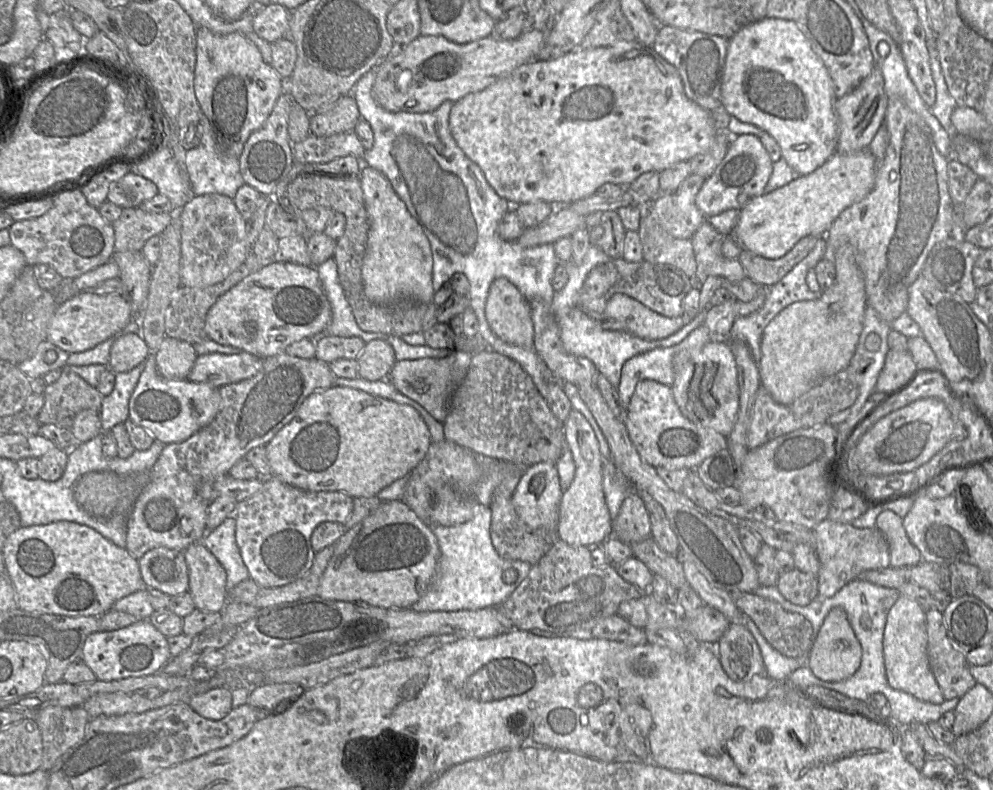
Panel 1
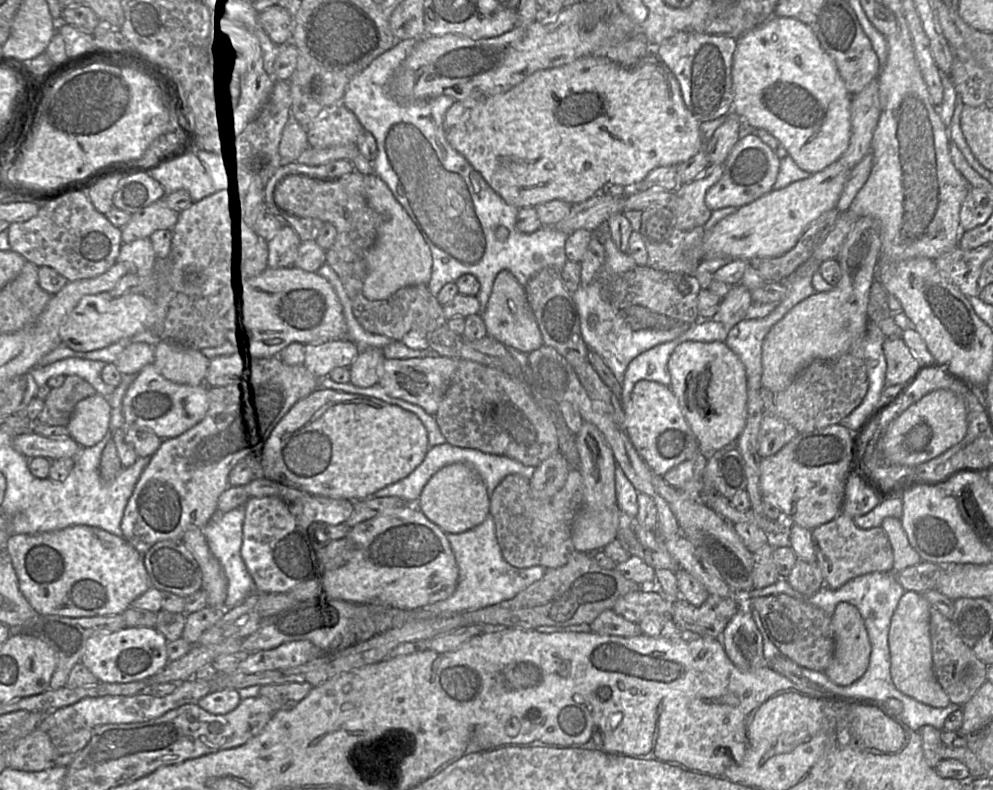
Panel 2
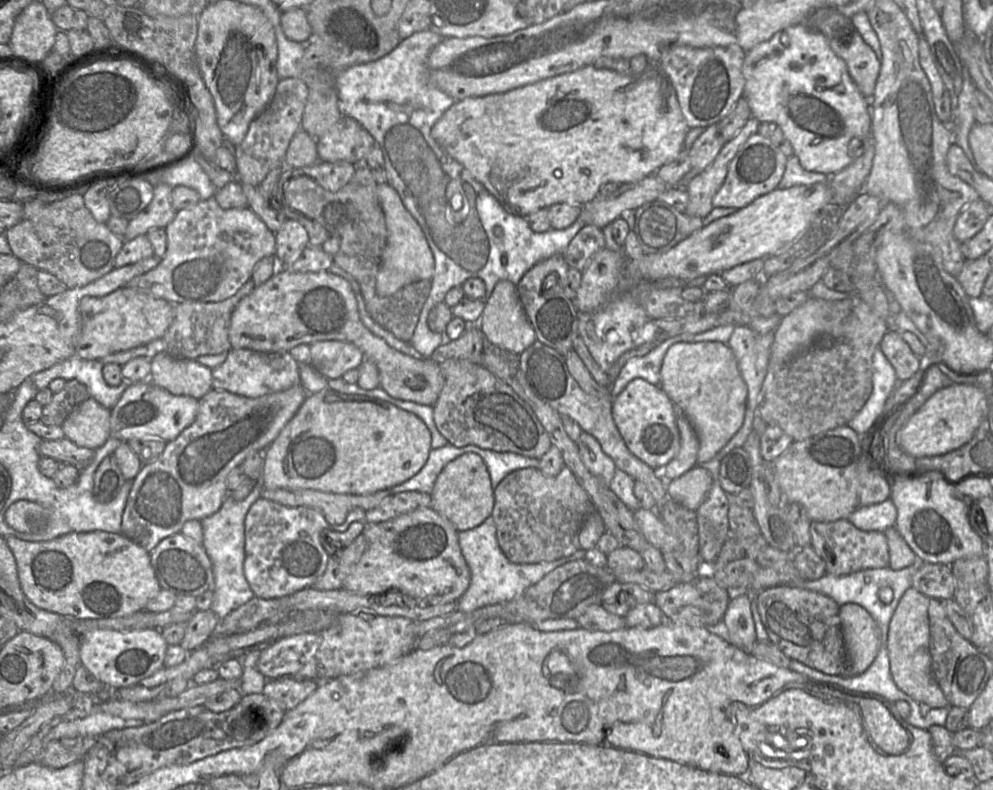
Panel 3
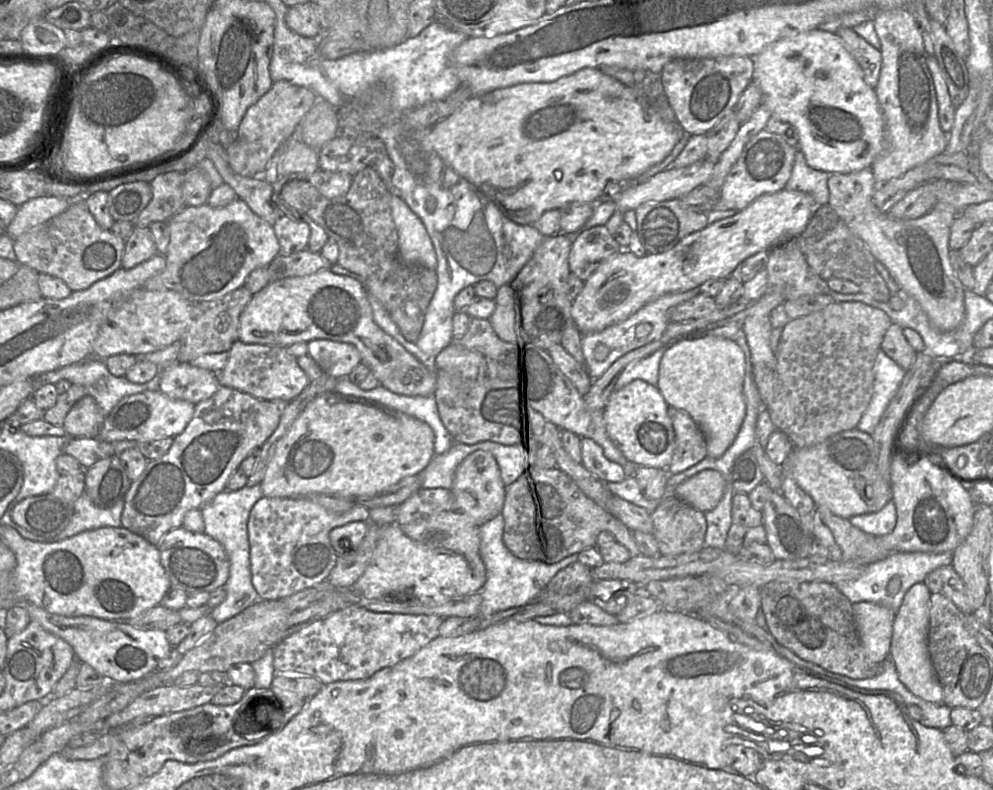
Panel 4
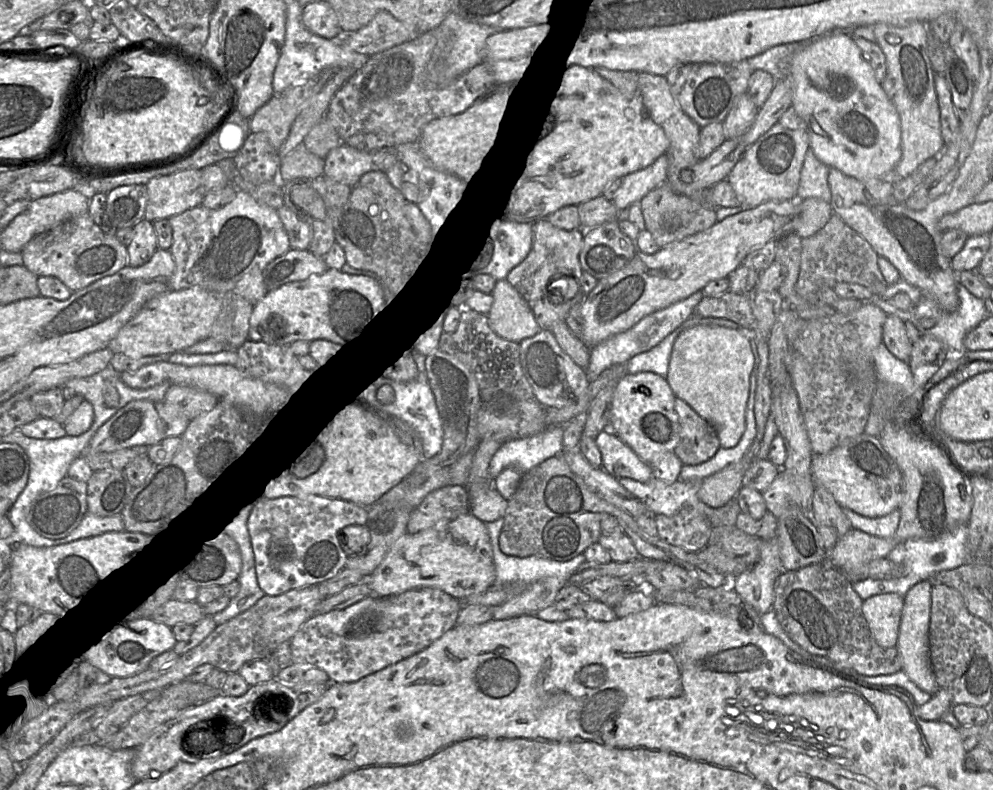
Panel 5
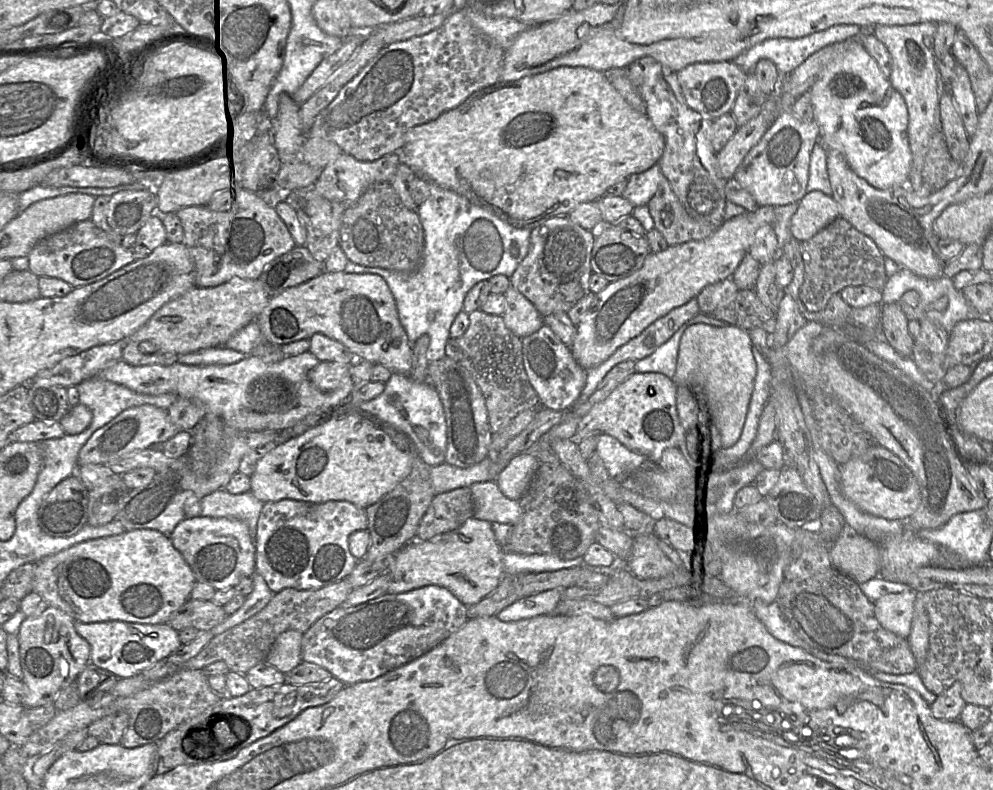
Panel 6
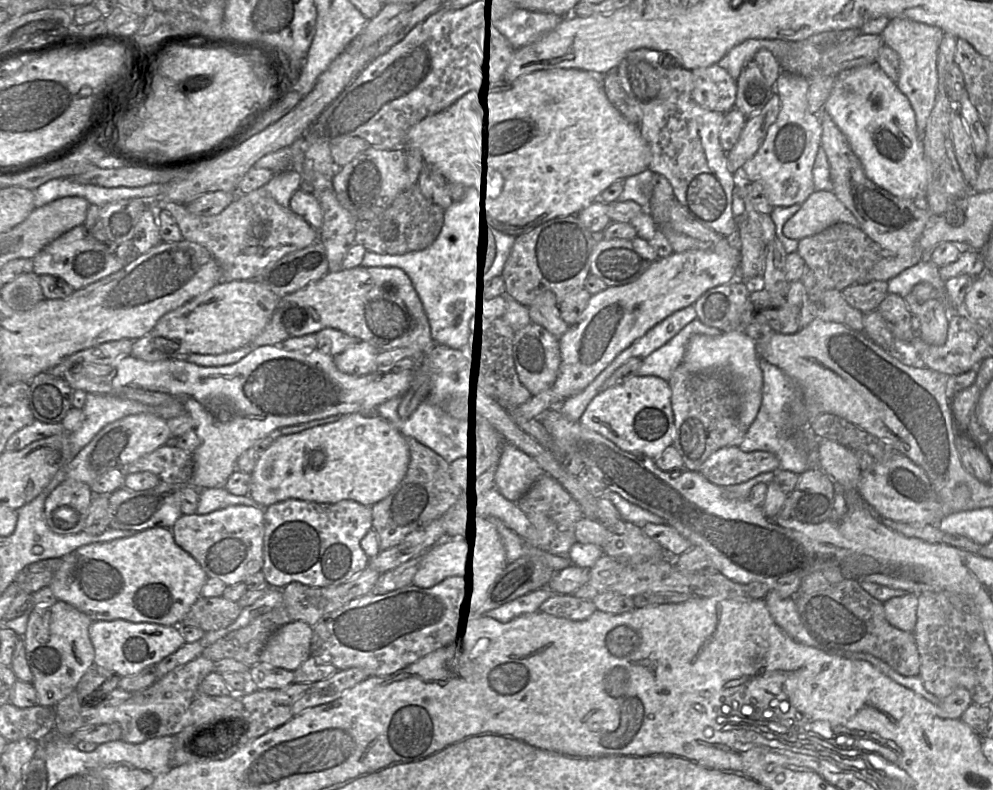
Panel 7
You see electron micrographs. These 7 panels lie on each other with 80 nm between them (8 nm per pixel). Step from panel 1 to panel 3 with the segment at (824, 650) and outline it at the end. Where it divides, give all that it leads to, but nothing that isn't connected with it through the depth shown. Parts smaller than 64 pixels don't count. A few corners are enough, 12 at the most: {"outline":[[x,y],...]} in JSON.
{"outline":[[860,605],[840,606],[847,668],[857,676],[873,663],[879,629]]}

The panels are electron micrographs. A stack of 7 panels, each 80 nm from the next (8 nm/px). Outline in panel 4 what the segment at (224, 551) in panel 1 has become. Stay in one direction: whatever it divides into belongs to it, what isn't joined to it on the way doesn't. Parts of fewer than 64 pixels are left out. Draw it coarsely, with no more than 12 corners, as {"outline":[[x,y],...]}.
{"outline":[[260,483],[223,490],[202,507],[204,533],[225,549],[219,624],[260,599],[252,585],[248,518]]}

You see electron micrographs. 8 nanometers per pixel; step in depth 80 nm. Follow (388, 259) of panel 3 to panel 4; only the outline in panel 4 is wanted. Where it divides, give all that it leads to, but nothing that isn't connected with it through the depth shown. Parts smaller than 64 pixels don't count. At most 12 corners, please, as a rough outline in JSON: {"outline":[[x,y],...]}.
{"outline":[[391,197],[402,263],[435,270],[436,254],[420,218]]}

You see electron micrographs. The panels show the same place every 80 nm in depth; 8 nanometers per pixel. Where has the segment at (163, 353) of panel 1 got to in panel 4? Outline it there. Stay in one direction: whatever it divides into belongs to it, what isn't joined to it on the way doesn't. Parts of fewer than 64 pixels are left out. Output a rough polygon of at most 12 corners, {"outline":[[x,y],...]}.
{"outline":[[176,362],[158,376],[158,390],[198,404],[221,386],[217,374]]}

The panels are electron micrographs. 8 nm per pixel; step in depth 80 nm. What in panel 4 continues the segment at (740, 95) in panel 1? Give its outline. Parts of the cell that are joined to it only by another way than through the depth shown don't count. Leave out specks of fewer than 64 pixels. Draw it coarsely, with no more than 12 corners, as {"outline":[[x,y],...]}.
{"outline":[[837,33],[775,41],[752,81],[808,166],[872,168],[875,89]]}

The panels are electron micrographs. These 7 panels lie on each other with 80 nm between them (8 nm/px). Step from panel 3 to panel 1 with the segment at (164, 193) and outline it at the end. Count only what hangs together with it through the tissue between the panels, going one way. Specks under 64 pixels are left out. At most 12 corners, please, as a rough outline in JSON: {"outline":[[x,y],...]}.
{"outline":[[122,208],[112,223],[115,252],[141,251],[170,213]]}

